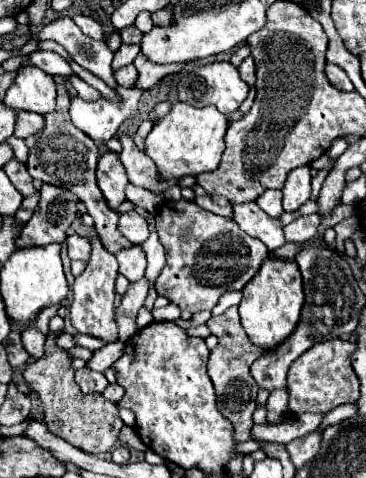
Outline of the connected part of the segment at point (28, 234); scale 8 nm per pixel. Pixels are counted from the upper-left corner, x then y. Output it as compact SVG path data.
M43 184L41 202L33 214L33 218L23 228L21 236L17 238L17 248L25 246L39 246L39 244L53 244L63 242L67 236L67 228L71 226L73 218L77 216L77 200L73 194L59 186Z

